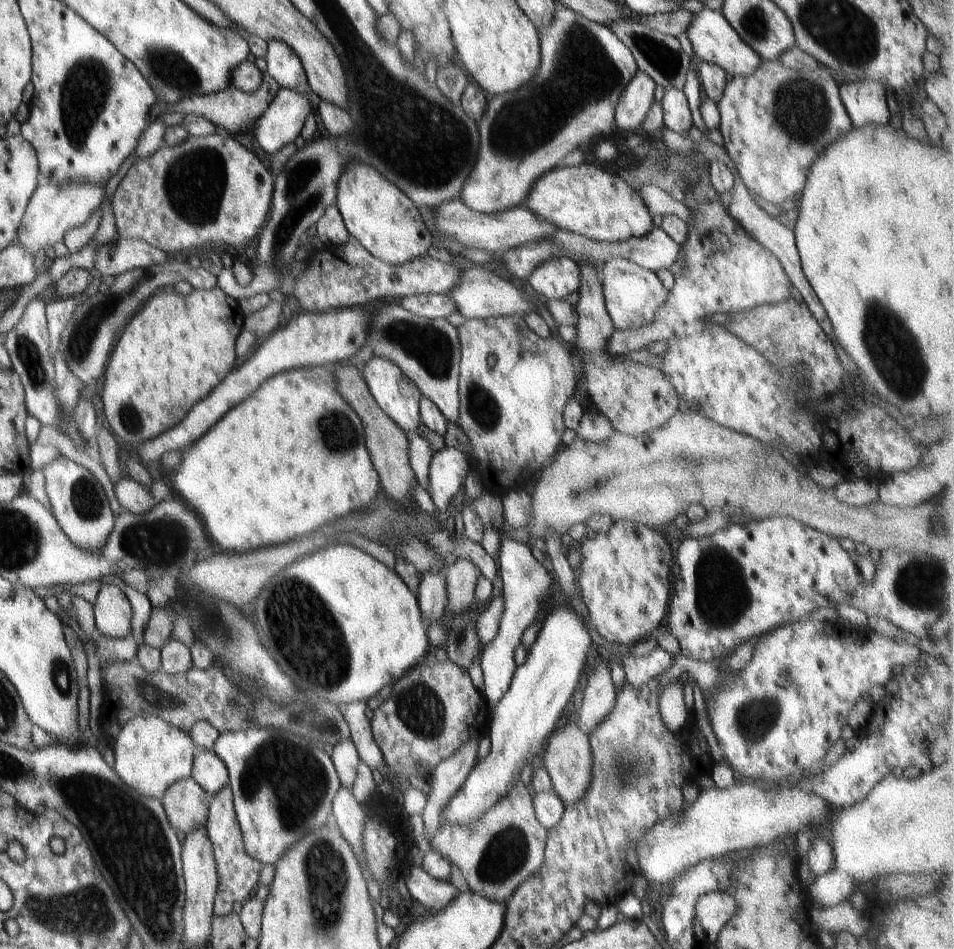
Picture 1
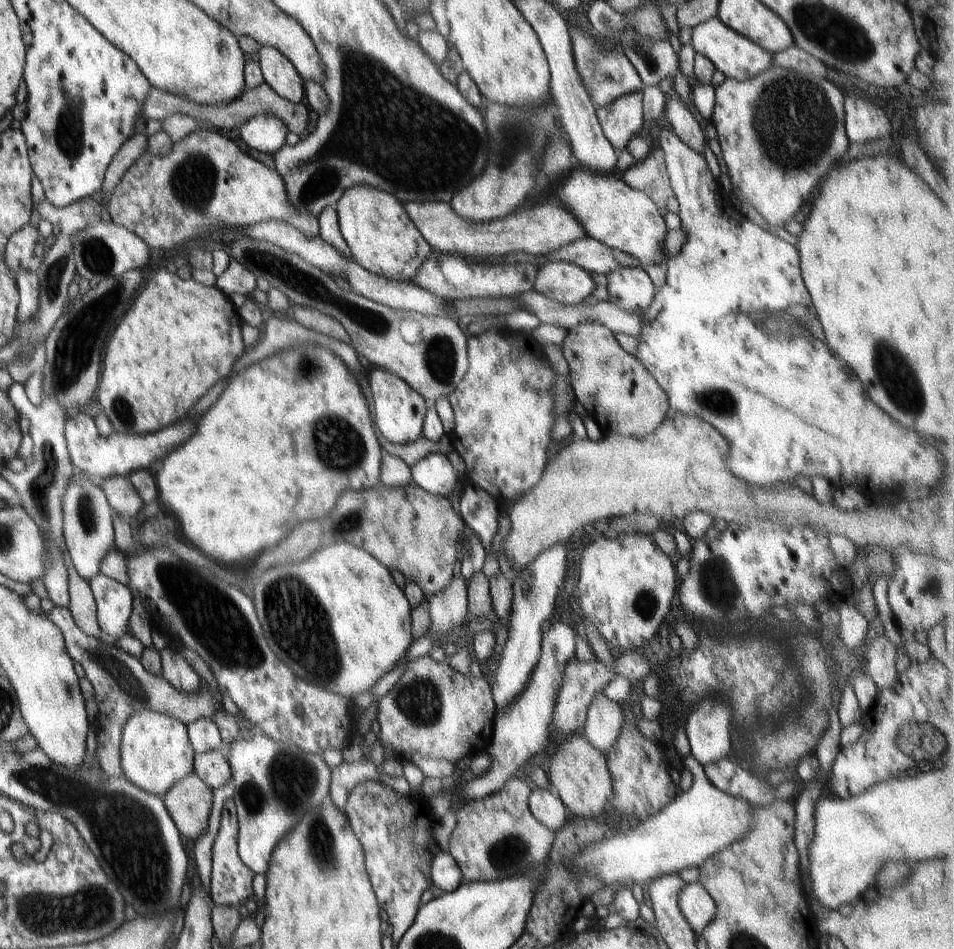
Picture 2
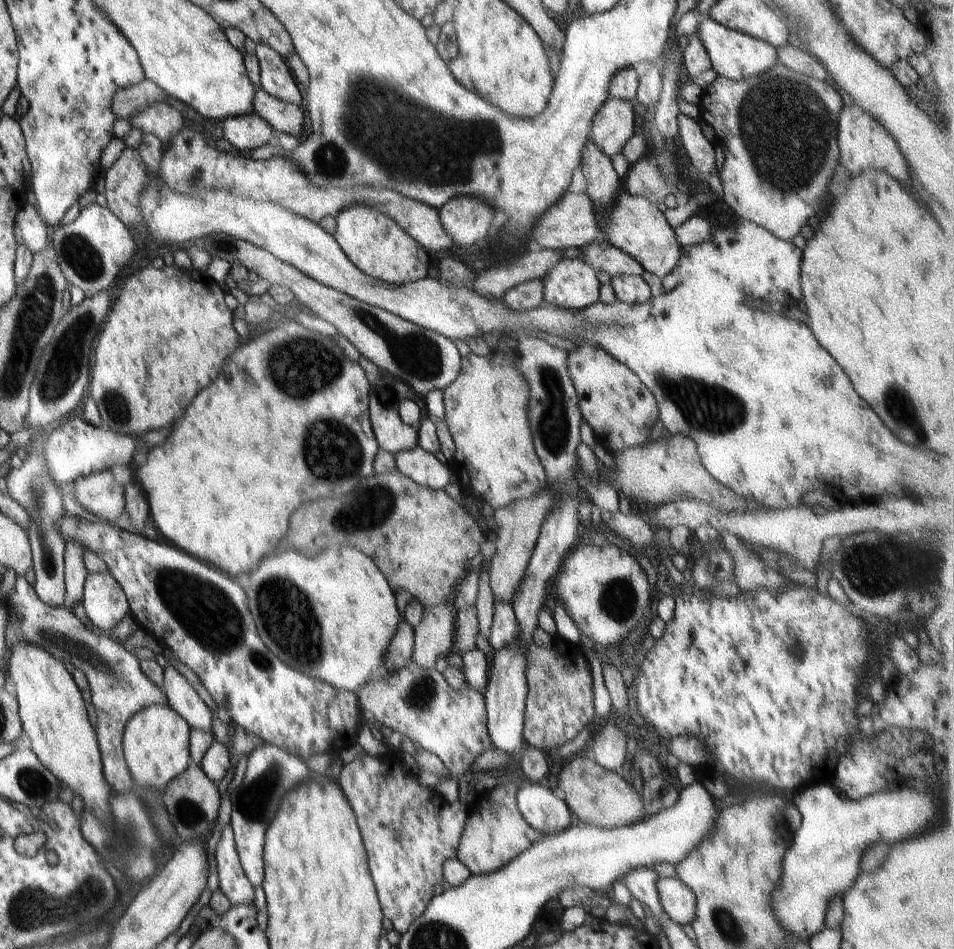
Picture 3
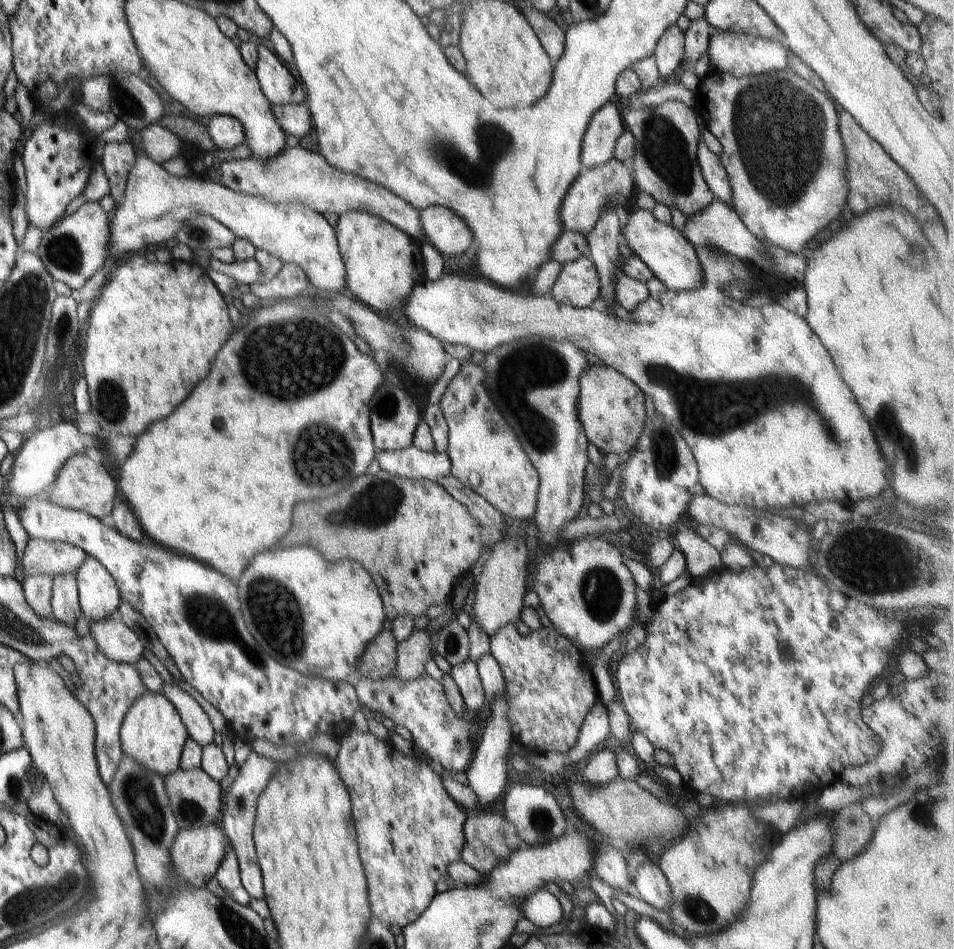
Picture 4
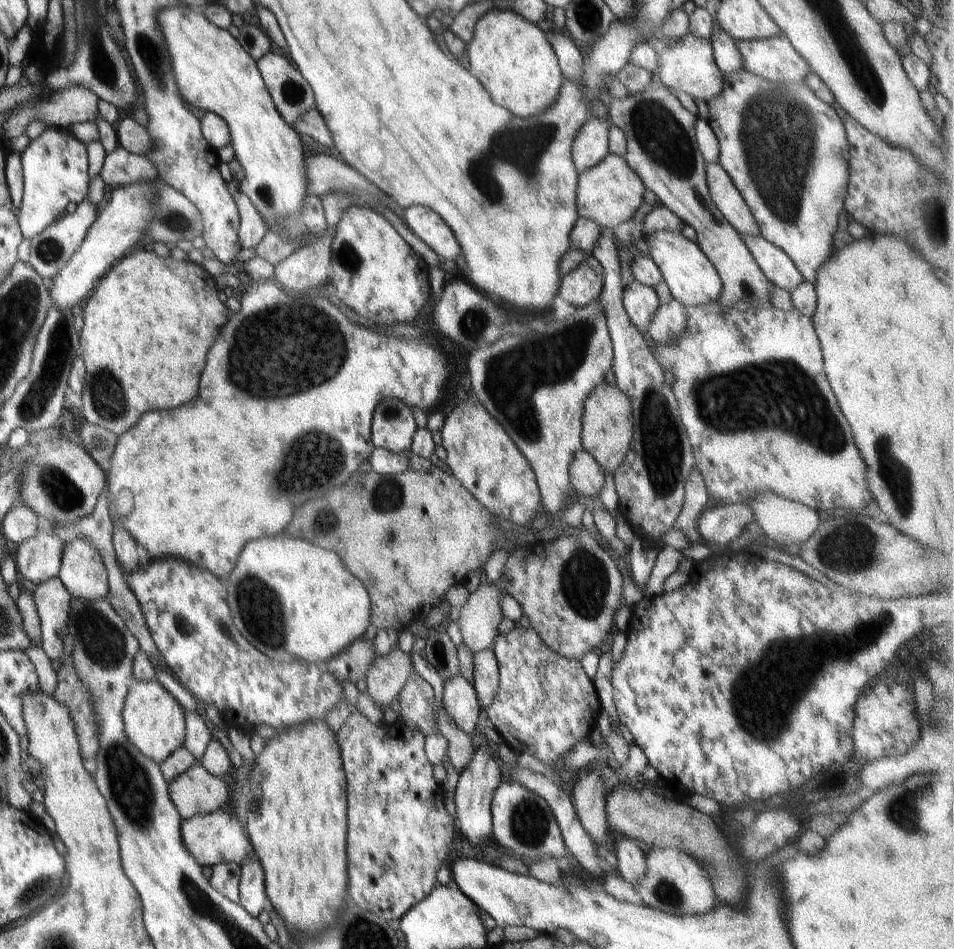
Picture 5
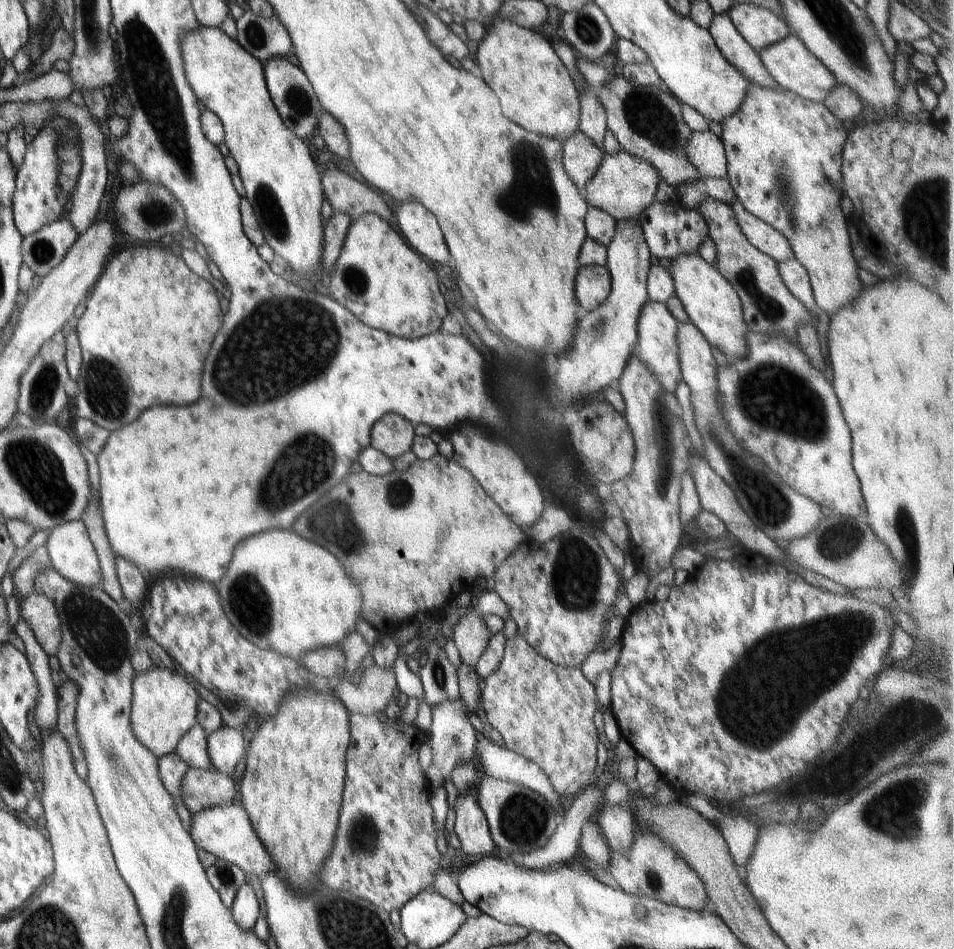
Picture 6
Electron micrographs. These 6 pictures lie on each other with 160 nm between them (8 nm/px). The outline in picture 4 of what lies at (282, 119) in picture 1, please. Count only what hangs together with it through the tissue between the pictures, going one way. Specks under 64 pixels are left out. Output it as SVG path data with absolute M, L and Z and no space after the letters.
M214 115L207 130L218 150L234 150L245 142L243 124L234 117Z

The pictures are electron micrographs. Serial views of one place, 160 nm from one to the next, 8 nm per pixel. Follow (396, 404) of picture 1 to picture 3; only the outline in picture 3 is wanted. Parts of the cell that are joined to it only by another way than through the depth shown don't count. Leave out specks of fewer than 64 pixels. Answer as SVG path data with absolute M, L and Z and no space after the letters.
M383 373L376 384L372 384L369 390L369 419L371 422L371 427L376 437L377 443L380 448L392 452L392 454L399 453L400 451L405 451L418 446L418 430L404 424L400 420L400 415L398 414L398 407L402 400L414 401L421 410L421 418L430 417L425 399L419 395L410 385L407 385L403 380L397 379L390 374Z

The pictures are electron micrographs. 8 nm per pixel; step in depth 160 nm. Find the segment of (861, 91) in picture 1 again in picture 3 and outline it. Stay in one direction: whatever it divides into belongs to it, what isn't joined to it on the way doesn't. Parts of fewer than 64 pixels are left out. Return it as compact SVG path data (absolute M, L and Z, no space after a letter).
M856 103L843 105L837 123L840 160L848 169L846 174L853 177L868 169L882 170L896 178L902 186L908 186L909 166L905 158L891 134L872 115L863 111Z

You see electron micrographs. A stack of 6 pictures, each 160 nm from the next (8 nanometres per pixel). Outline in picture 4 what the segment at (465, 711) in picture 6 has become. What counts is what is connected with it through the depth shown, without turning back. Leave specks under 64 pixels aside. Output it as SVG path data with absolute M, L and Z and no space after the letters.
M468 658L462 664L453 666L450 674L463 696L466 710L480 713L485 706L485 694L477 664Z

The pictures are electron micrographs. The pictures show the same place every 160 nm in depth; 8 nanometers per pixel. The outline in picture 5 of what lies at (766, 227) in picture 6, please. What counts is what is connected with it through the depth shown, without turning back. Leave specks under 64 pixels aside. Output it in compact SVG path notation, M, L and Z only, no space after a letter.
M705 163L706 178L714 204L723 212L726 220L745 235L760 235L756 221L742 195L720 163Z

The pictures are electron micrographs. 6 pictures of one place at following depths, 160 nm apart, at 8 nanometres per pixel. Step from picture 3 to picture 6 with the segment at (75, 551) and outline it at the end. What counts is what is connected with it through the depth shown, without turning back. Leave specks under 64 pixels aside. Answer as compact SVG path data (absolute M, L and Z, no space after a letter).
M34 592L24 598L19 612L44 652L54 656L61 641L61 624L54 603L47 596Z

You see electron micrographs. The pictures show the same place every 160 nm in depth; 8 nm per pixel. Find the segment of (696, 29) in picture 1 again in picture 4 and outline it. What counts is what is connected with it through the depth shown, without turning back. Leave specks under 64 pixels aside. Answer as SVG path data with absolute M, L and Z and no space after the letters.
M710 24L709 33L707 52L710 64L713 67L711 70L720 71L727 75L730 74L736 78L790 70L788 66L790 50L782 43L753 37L752 35L739 35L718 30Z

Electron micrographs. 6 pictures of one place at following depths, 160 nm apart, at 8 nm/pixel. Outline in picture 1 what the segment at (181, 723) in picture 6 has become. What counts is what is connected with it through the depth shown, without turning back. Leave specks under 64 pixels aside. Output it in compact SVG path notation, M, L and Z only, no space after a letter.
M150 712L129 720L119 730L111 747L114 772L124 784L142 796L160 801L171 784L191 776L196 746L190 735Z

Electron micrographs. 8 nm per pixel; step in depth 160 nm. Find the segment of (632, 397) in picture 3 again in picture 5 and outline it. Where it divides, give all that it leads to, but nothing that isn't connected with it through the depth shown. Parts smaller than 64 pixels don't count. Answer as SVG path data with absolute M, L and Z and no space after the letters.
M604 381L597 384L584 401L582 417L583 450L588 451L603 468L604 474L612 473L622 464L633 439L633 414L631 400L616 385Z

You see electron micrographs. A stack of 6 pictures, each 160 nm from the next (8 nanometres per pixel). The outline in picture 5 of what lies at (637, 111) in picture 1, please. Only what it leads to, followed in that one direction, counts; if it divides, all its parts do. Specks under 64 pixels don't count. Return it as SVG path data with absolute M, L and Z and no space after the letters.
M602 117L588 119L572 143L571 155L578 174L600 164L608 156L608 133L611 121Z

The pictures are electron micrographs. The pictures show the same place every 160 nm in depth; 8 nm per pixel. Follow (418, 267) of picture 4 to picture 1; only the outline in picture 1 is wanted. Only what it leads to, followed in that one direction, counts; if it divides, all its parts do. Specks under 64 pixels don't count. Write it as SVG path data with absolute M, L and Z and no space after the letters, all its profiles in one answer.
M350 161L345 164L337 180L336 205L348 232L370 254L389 265L426 256L428 247L436 244L412 200L366 163Z

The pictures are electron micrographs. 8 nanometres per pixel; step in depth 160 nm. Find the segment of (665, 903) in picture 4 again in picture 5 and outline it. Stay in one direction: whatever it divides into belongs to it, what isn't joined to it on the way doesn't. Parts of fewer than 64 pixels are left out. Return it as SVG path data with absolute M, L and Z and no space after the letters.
M632 839L614 840L612 849L618 856L618 873L632 885L638 885L648 874L647 858Z

